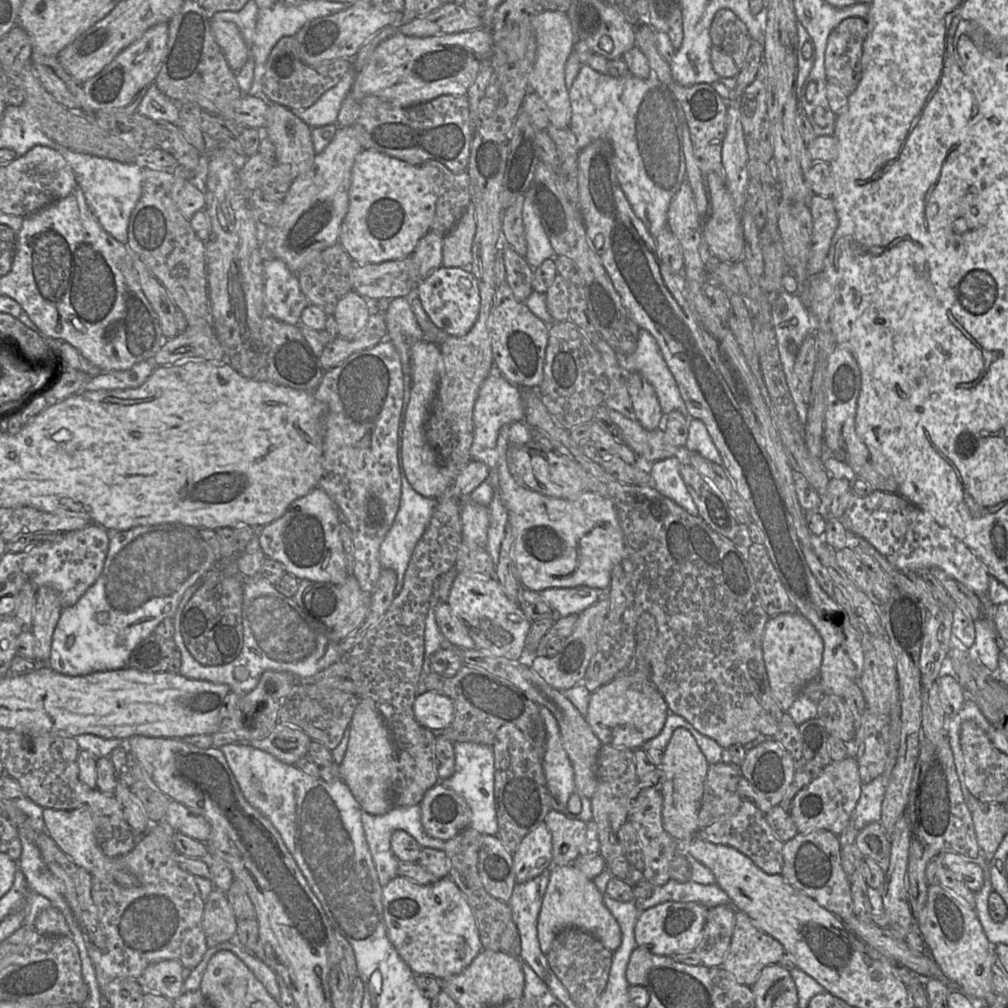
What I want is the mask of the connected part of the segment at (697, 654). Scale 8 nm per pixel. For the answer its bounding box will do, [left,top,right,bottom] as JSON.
[522,389,784,749]

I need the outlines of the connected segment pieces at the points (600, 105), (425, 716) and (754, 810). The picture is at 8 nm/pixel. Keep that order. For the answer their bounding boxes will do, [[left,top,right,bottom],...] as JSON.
[[569,65,698,236],[413,691,455,733],[696,800,784,875]]

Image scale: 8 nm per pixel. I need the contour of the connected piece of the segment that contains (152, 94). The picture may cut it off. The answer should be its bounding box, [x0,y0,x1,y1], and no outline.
[136,83,180,125]

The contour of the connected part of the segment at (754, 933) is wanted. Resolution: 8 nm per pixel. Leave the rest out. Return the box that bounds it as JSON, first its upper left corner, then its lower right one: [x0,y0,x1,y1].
[722,911,785,988]

